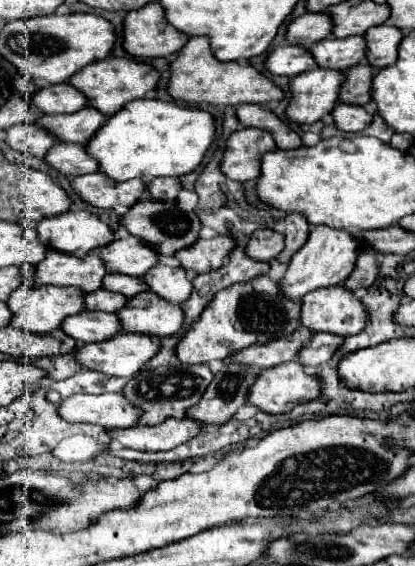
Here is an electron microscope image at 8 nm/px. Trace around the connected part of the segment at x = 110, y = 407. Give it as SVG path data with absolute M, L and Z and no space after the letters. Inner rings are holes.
M73 394L59 406L61 418L67 422L89 422L101 428L131 428L137 424L141 410L123 394Z

